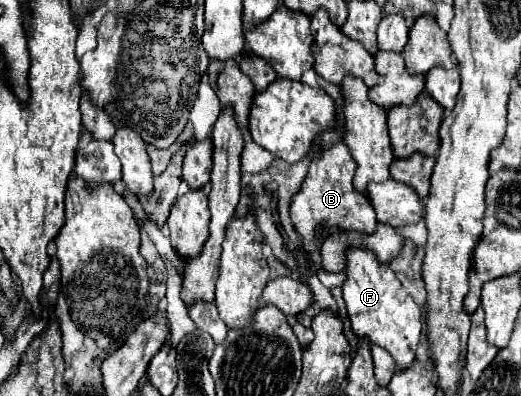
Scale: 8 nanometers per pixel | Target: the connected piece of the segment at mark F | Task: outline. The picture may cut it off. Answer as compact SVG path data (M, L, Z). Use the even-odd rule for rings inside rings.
M362 248L346 250L346 282L342 284L342 298L346 302L346 312L350 326L356 336L366 336L372 344L382 346L396 360L400 370L408 368L418 350L420 330L422 330L422 310L412 300L410 294L402 290L388 264L380 264L376 254Z

